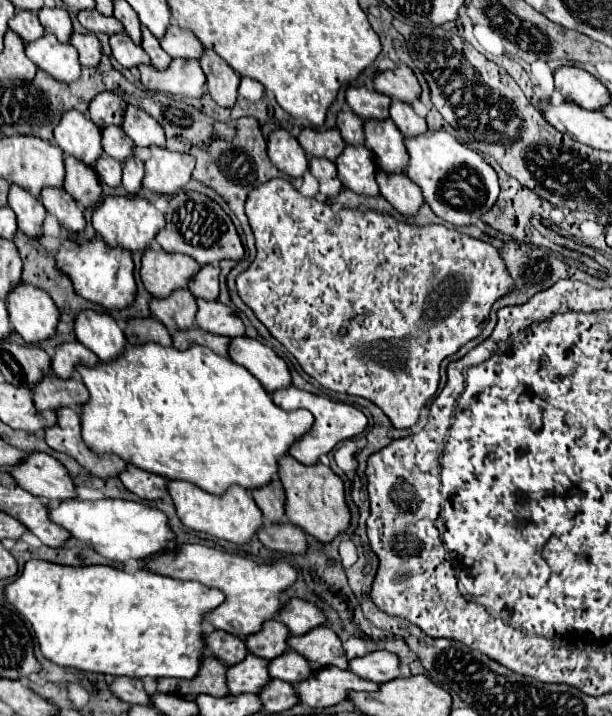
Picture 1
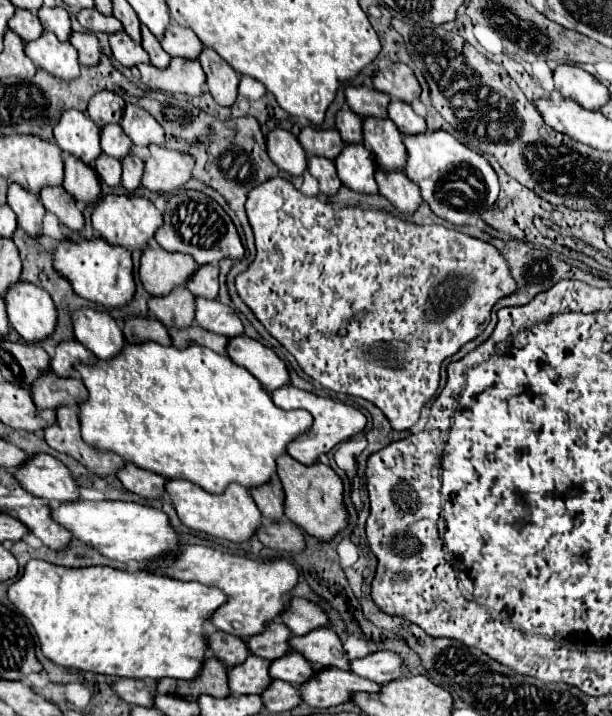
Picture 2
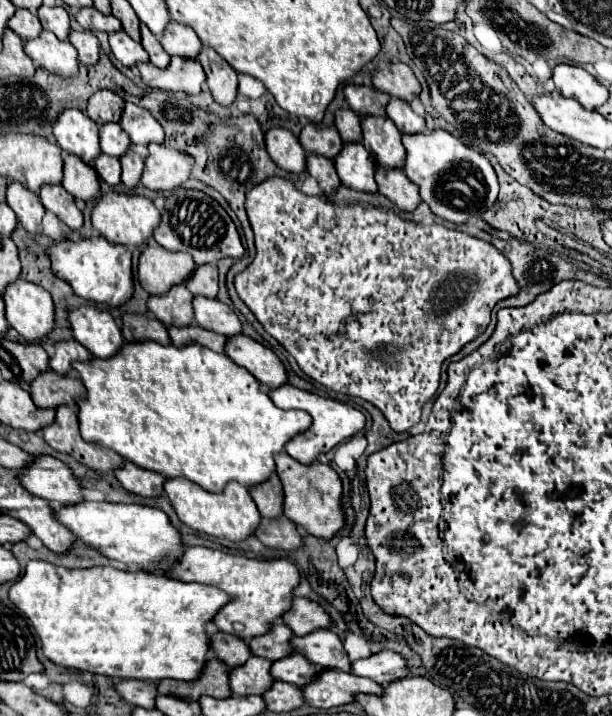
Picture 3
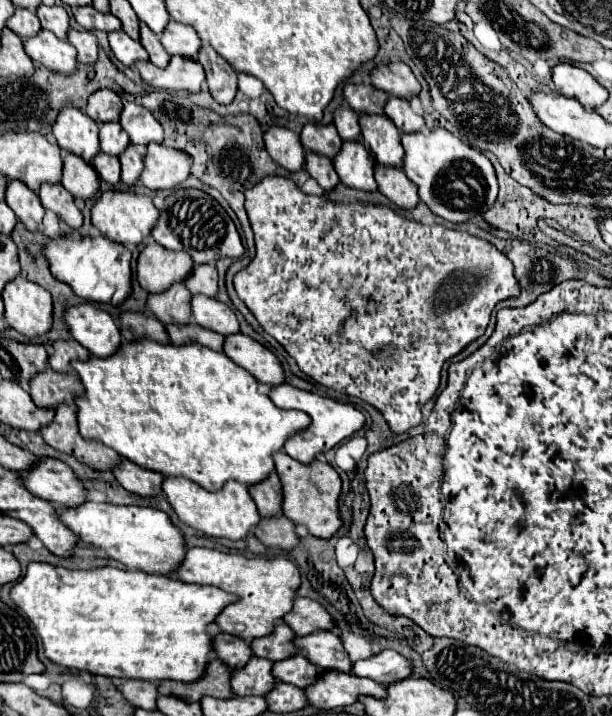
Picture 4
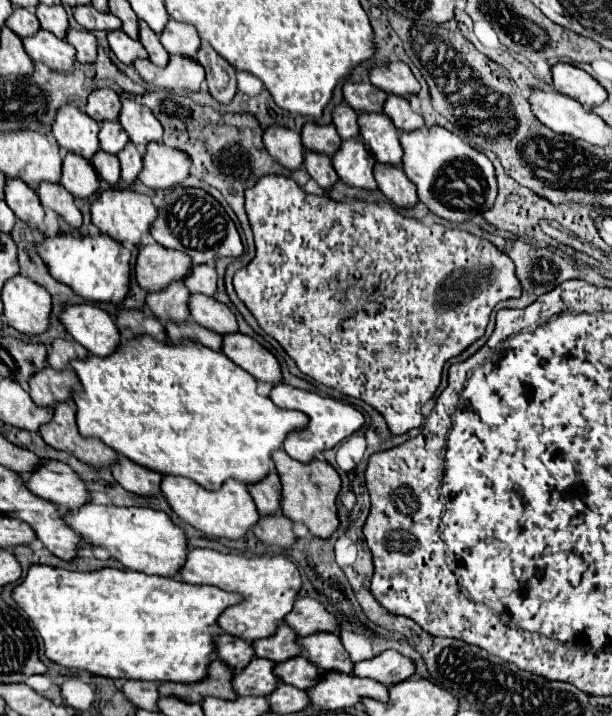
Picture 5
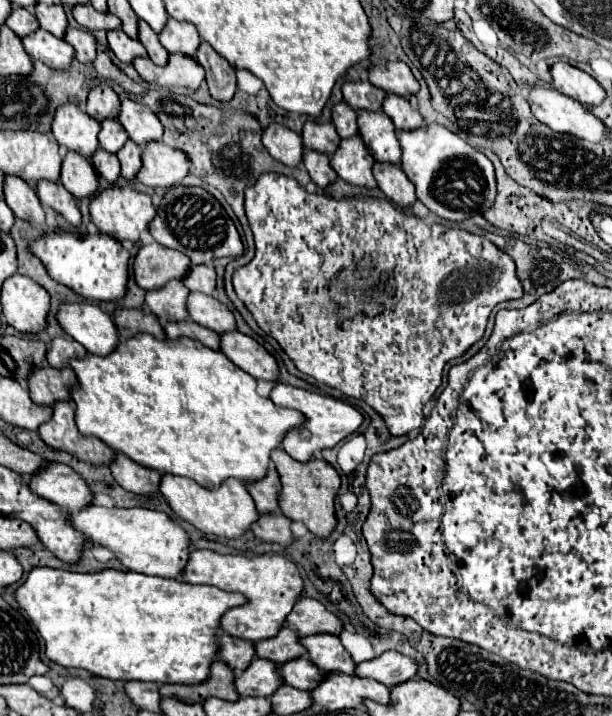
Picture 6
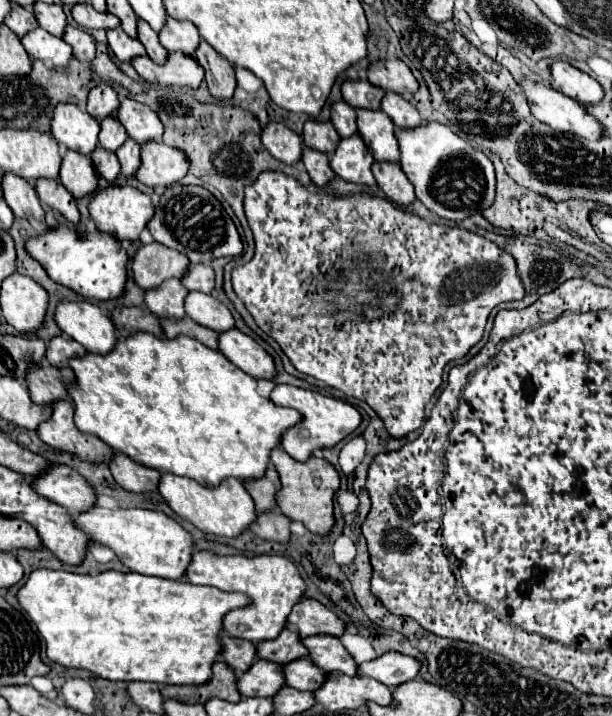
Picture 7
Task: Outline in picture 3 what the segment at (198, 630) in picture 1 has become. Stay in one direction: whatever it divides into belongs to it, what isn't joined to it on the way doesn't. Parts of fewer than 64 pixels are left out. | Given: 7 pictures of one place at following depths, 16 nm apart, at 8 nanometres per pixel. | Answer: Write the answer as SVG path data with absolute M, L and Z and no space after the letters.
M30 560L22 578L10 586L8 594L16 608L30 618L36 634L40 636L44 656L54 664L138 680L196 680L208 660L210 648L204 624L212 620L214 612L230 600L230 596L226 596L220 588L198 582L180 582L164 574L144 570L126 572L110 566L70 570L42 560Z

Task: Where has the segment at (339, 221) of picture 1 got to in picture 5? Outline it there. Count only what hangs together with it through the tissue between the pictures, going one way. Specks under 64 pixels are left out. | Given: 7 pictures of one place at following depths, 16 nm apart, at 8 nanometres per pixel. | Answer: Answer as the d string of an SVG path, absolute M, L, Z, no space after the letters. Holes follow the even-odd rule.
M272 174L272 176L264 176L264 180L260 180L260 184L248 188L246 214L248 214L248 220L250 220L250 226L254 232L256 256L246 268L242 268L234 274L234 288L236 288L238 298L254 314L254 318L258 320L262 330L266 334L270 334L274 340L278 340L278 344L288 352L288 356L296 360L296 366L300 368L300 372L304 372L306 376L314 378L316 382L320 382L328 388L344 392L346 396L360 398L368 404L372 402L372 406L384 416L392 434L404 434L404 432L420 426L420 422L422 422L420 410L438 390L444 362L458 356L462 350L466 350L472 342L476 342L484 334L488 320L490 320L490 312L494 310L494 306L498 302L508 300L508 298L518 298L522 292L520 282L516 282L512 262L494 244L490 244L484 238L472 236L464 230L444 228L442 224L426 226L414 218L406 218L406 216L398 214L396 210L392 210L390 204L360 202L360 200L334 202L326 196L312 196L312 194L302 192L302 188L292 178ZM368 300L378 304L376 314L366 312L364 306L368 304Z

